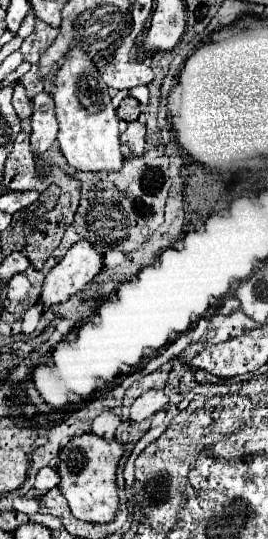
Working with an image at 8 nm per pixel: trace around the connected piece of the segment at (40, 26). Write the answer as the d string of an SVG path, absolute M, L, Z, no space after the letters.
M36 17L36 25L34 25L32 35L28 35L24 39L22 47L20 47L20 51L26 57L26 61L32 63L32 65L36 65L38 59L40 59L40 53L44 53L52 45L52 41L56 39L56 35L58 35L58 29L50 27L48 23L44 23L44 21L40 21Z

